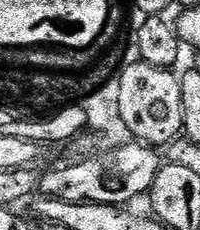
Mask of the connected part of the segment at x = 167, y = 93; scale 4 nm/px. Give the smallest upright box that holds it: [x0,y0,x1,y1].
[119,62,183,146]

